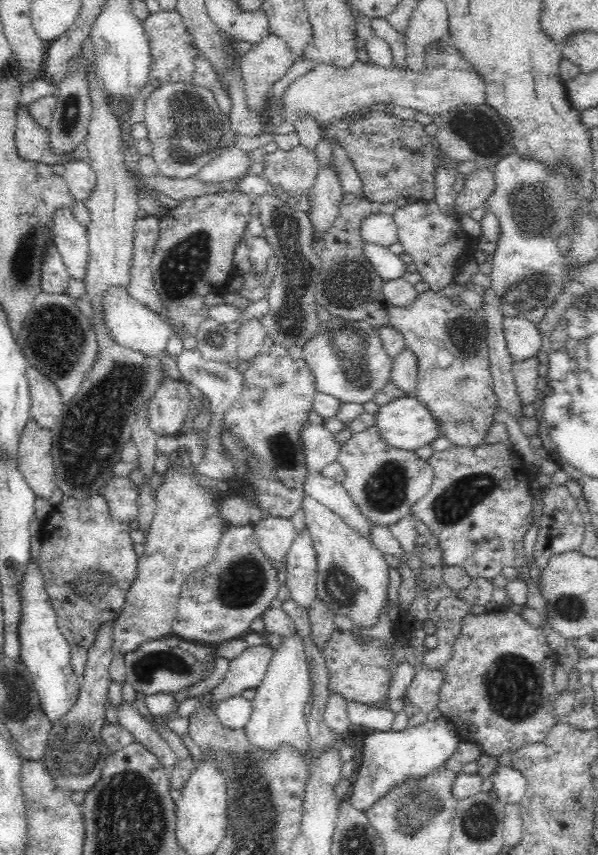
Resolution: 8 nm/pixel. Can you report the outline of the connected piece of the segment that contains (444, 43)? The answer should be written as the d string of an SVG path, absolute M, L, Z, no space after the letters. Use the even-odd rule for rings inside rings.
M444 34L440 39L434 41L435 44L428 45L425 48L426 60L425 69L420 72L414 72L407 67L405 70L397 68L383 68L372 62L365 64L356 61L351 67L336 68L332 65L322 63L316 59L316 65L307 73L298 76L286 89L280 100L280 114L284 116L284 121L295 126L303 119L304 115L310 115L320 126L325 126L332 120L340 119L348 112L354 112L363 109L364 106L370 106L377 102L392 102L392 104L414 108L417 112L429 114L432 117L440 116L453 106L459 104L484 104L487 102L485 96L485 82L479 72L458 52L452 45L451 36Z

